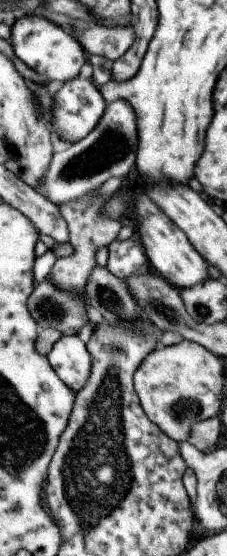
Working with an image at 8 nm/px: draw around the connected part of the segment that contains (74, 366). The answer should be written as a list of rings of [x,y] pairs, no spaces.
[[[64,335],[48,355],[59,377],[79,393],[90,381],[94,357],[76,335]]]

